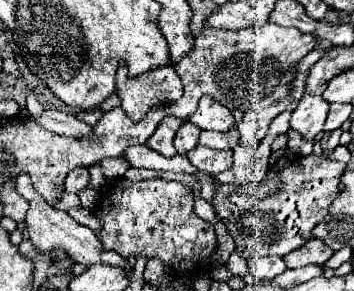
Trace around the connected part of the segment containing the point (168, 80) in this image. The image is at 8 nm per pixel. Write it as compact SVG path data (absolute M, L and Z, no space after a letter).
M119 64L117 68L117 96L121 98L121 108L135 122L153 106L167 106L179 100L181 94L183 84L173 66L155 68L135 78L127 76L125 64Z

